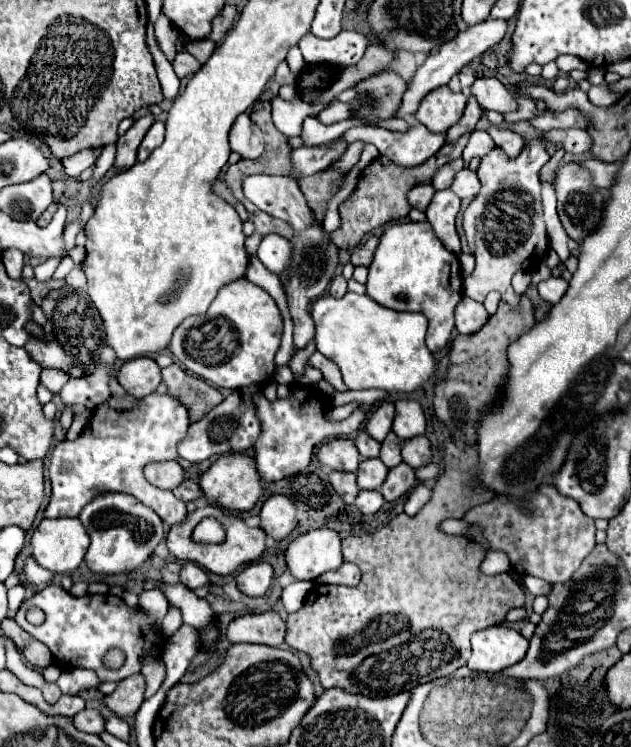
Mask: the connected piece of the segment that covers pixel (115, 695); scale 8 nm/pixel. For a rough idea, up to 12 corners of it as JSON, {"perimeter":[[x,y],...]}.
{"perimeter":[[132,674],[104,696],[120,718],[134,716],[144,700],[144,676]]}

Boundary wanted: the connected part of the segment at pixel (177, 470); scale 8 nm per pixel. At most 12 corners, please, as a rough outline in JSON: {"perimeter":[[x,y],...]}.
{"perimeter":[[158,462],[144,468],[146,480],[174,490],[184,480],[178,462]]}

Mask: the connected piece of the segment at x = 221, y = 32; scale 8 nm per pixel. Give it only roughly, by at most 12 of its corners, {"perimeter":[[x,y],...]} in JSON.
{"perimeter":[[224,8],[212,20],[208,40],[220,44],[236,20],[236,8]]}

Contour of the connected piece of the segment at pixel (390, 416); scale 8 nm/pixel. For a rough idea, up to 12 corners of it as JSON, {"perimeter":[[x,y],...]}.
{"perimeter":[[384,402],[366,424],[366,432],[382,442],[392,430],[394,404]]}

